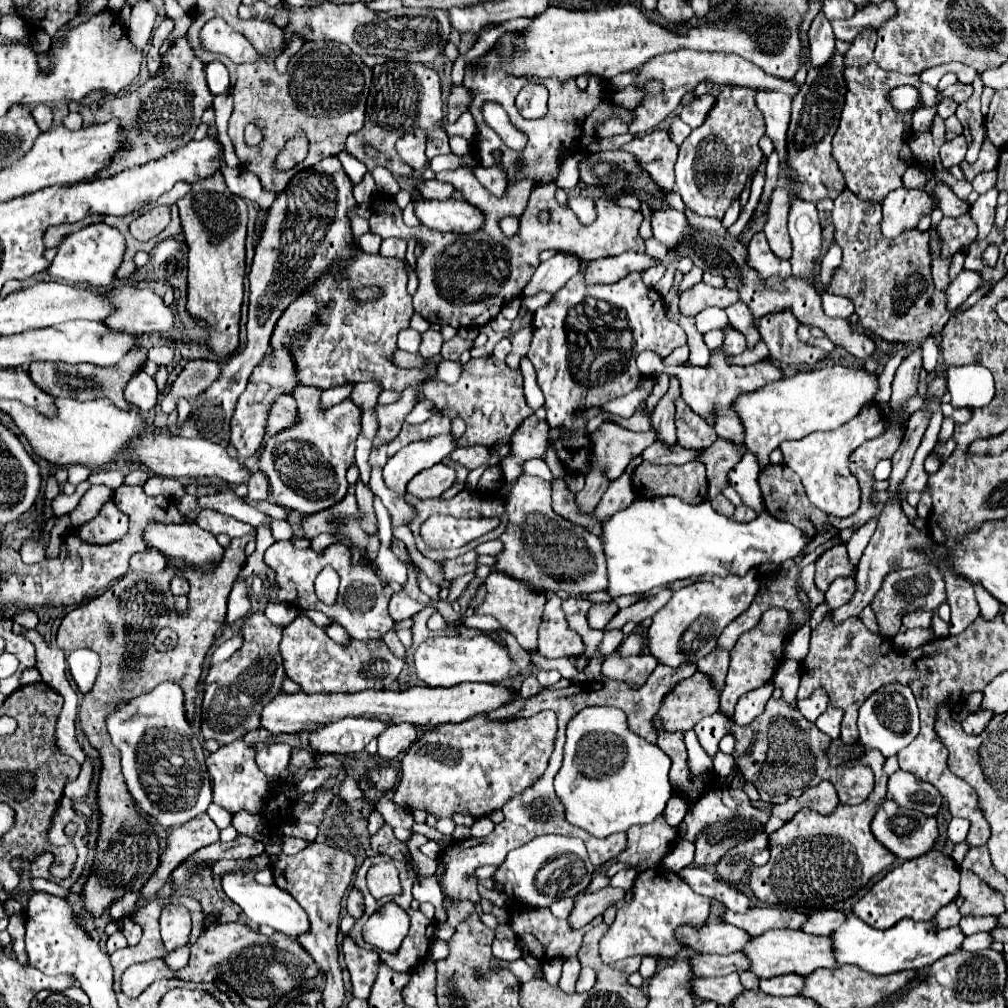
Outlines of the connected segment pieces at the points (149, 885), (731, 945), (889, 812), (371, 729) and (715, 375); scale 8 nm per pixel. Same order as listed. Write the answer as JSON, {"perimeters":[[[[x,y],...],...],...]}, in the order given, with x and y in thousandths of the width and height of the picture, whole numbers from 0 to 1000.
{"perimeters":[[[[199,808],[191,815],[186,815],[178,821],[170,823],[170,827],[166,831],[166,839],[160,845],[160,855],[156,859],[156,867],[152,867],[152,871],[148,871],[148,875],[144,875],[144,879],[140,881],[140,893],[152,891],[162,881],[168,867],[184,851],[188,851],[193,843],[207,839],[215,833],[217,833],[217,821],[205,808]]],[[[701,915],[697,921],[689,923],[686,919],[676,919],[672,923],[672,933],[682,940],[697,946],[725,946],[737,944],[737,938],[743,937],[743,927],[731,923],[719,915]]],[[[878,794],[878,798],[872,802],[872,806],[868,808],[868,812],[864,815],[864,823],[878,841],[882,841],[890,851],[896,851],[896,853],[916,849],[918,845],[922,845],[928,839],[930,829],[932,829],[928,812],[914,808],[912,804],[892,802],[886,794]]],[[[340,712],[322,718],[322,722],[307,726],[309,742],[328,748],[354,748],[370,732],[376,732],[388,716],[374,716],[366,712]]],[[[711,345],[705,347],[705,355],[701,363],[686,363],[686,361],[676,361],[667,364],[660,364],[656,354],[648,348],[638,348],[631,355],[631,361],[636,371],[650,371],[653,373],[661,370],[664,373],[672,373],[676,379],[676,393],[682,399],[682,403],[693,411],[697,417],[707,415],[707,425],[713,431],[713,435],[725,437],[735,440],[737,437],[737,423],[731,411],[727,411],[727,399],[745,387],[753,387],[755,383],[769,379],[771,375],[777,375],[777,367],[767,359],[767,357],[755,357],[745,363],[729,363],[723,359],[723,351],[719,353],[719,347]]]]}

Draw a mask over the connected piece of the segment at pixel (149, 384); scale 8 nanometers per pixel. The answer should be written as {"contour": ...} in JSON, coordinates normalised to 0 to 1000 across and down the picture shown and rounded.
{"contour":[[[138,367],[126,379],[124,397],[130,399],[140,409],[150,407],[154,403],[154,399],[156,399],[156,381],[154,381],[154,377],[144,367]]]}

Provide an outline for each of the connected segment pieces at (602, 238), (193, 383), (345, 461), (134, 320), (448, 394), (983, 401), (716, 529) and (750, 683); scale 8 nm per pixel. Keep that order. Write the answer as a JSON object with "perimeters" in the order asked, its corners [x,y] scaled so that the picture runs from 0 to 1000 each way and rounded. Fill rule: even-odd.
{"perimeters":[[[[453,167],[453,169],[439,169],[434,173],[436,179],[447,181],[459,196],[477,206],[477,208],[491,208],[481,210],[483,218],[481,224],[487,222],[485,236],[475,234],[457,234],[457,232],[438,232],[426,226],[406,226],[400,220],[400,210],[394,204],[390,194],[378,194],[370,202],[370,212],[366,216],[366,224],[370,232],[376,232],[378,236],[398,236],[398,238],[412,238],[420,244],[420,252],[414,256],[414,274],[416,284],[409,295],[410,306],[414,312],[424,315],[426,319],[434,321],[445,321],[449,325],[459,323],[481,323],[487,315],[491,315],[497,308],[497,304],[517,292],[525,276],[529,274],[529,268],[535,264],[535,252],[539,248],[559,248],[566,250],[576,258],[592,258],[600,254],[612,254],[622,248],[628,250],[640,250],[640,240],[634,234],[634,222],[638,220],[636,210],[630,210],[626,206],[616,206],[610,198],[596,195],[590,198],[592,204],[592,216],[588,222],[578,224],[572,214],[566,208],[551,208],[549,216],[543,224],[535,222],[533,216],[519,214],[519,208],[523,204],[525,192],[529,188],[527,181],[513,181],[503,185],[503,194],[493,196],[483,187],[475,183],[475,179],[469,175],[465,167]],[[501,214],[517,214],[519,222],[515,226],[515,232],[511,236],[501,236],[495,228],[495,220]]],[[[188,357],[186,363],[180,367],[176,377],[172,379],[170,387],[160,399],[160,407],[164,411],[170,411],[176,405],[178,395],[191,397],[195,391],[199,391],[203,385],[207,385],[209,379],[213,379],[219,373],[219,359],[215,357]]],[[[314,383],[291,385],[295,397],[293,421],[279,427],[263,438],[257,452],[257,466],[265,472],[273,500],[311,510],[334,500],[344,488],[342,468],[350,460],[352,437],[358,429],[358,405],[348,397],[340,397],[328,405],[318,405],[318,391]]],[[[118,284],[108,290],[108,296],[116,302],[116,310],[110,312],[104,321],[112,327],[164,331],[174,325],[174,312],[170,304],[166,304],[162,296],[150,288]]],[[[467,355],[461,361],[459,373],[451,381],[428,377],[420,383],[420,393],[432,401],[432,405],[446,416],[457,415],[462,420],[461,433],[453,438],[455,442],[489,442],[495,435],[507,433],[513,423],[527,413],[527,405],[519,393],[517,369],[507,369],[501,359],[485,355]]],[[[939,363],[945,403],[979,403],[987,393],[985,371],[977,363]]],[[[656,492],[656,494],[630,494],[622,504],[610,508],[606,514],[596,518],[596,538],[604,562],[604,583],[606,591],[616,589],[636,589],[646,583],[658,581],[668,575],[684,573],[684,571],[721,571],[733,569],[737,571],[745,563],[753,563],[759,558],[777,560],[785,552],[793,552],[799,544],[799,532],[793,524],[783,518],[775,518],[767,514],[761,506],[757,506],[747,518],[733,520],[721,512],[715,512],[707,506],[705,498],[695,500],[680,500],[672,492]]],[[[763,603],[755,611],[755,617],[747,625],[741,625],[739,629],[735,629],[735,633],[731,635],[731,639],[725,645],[723,669],[721,669],[719,685],[715,688],[715,698],[713,698],[713,704],[719,710],[727,710],[727,704],[729,704],[733,690],[737,690],[739,687],[749,685],[753,681],[759,681],[767,673],[769,663],[775,659],[778,653],[779,635],[783,633],[783,629],[787,625],[789,625],[789,619],[785,617],[785,609],[779,603]]]]}

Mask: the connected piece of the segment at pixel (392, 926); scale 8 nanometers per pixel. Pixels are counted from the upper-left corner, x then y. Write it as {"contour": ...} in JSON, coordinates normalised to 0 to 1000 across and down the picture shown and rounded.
{"contour":[[[388,893],[378,897],[376,903],[360,919],[362,935],[382,944],[392,944],[406,924],[405,907]]]}

